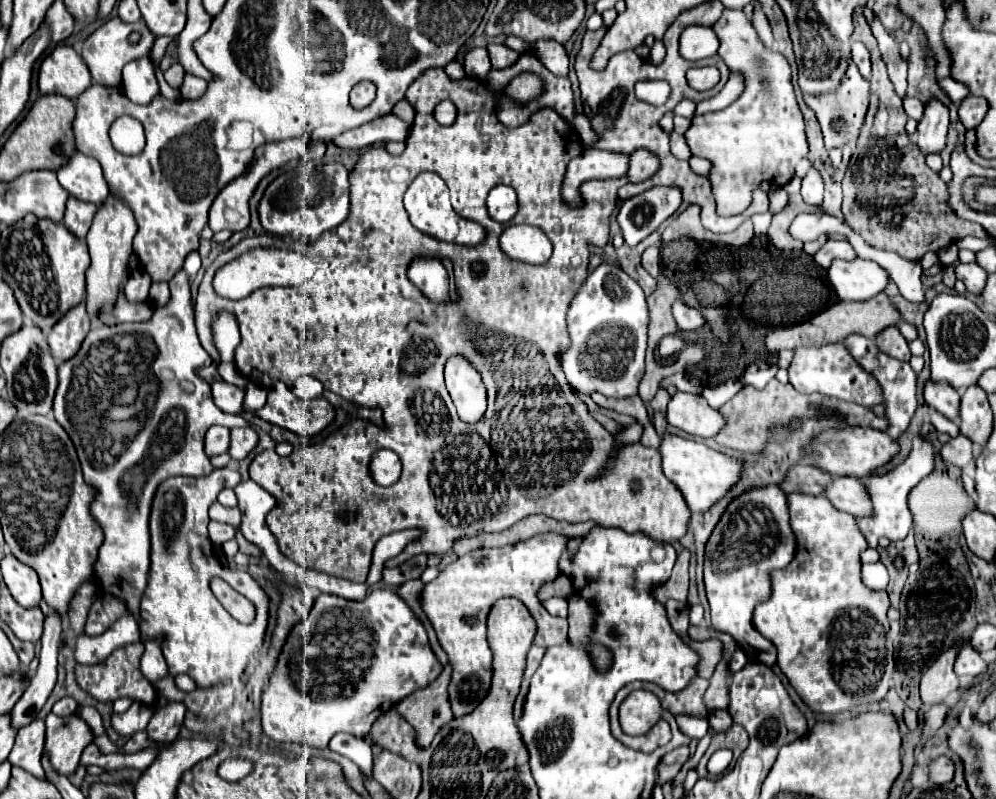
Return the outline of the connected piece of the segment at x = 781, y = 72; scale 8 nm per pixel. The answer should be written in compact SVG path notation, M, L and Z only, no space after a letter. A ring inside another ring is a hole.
M723 9L713 31L721 43L719 55L731 73L743 75L745 89L717 115L693 117L685 139L695 157L711 161L713 167L707 177L711 181L717 213L731 217L743 213L751 205L755 189L767 189L767 183L777 189L785 187L795 175L795 165L807 157L809 145L801 109L797 101L791 103L791 95L795 93L787 59L771 47L761 45L761 37L757 37L757 31L741 9Z

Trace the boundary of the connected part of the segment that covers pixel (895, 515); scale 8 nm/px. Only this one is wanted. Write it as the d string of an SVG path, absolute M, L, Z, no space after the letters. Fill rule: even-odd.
M921 439L911 449L911 455L901 465L897 465L895 469L891 469L891 471L887 471L883 475L875 475L873 473L869 477L859 479L865 485L865 489L869 489L869 499L873 501L873 517L855 517L857 527L865 535L869 547L877 549L877 543L879 543L881 537L887 537L889 541L901 541L901 539L907 537L907 533L913 527L913 517L911 517L909 507L907 507L907 497L909 497L911 489L925 475L931 473L931 469L933 469L933 457L935 457L935 451L933 451L931 443L927 443L925 439Z

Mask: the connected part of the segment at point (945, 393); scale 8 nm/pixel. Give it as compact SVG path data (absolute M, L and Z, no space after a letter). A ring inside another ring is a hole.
M925 381L925 389L923 389L923 397L925 403L933 409L937 409L939 413L943 413L947 419L957 423L957 413L959 413L959 395L951 385L945 385L945 381Z

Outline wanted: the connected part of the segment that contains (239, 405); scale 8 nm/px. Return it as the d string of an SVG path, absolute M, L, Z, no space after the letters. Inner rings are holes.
M215 381L211 385L213 401L222 411L231 414L241 413L243 409L243 391L225 381Z

